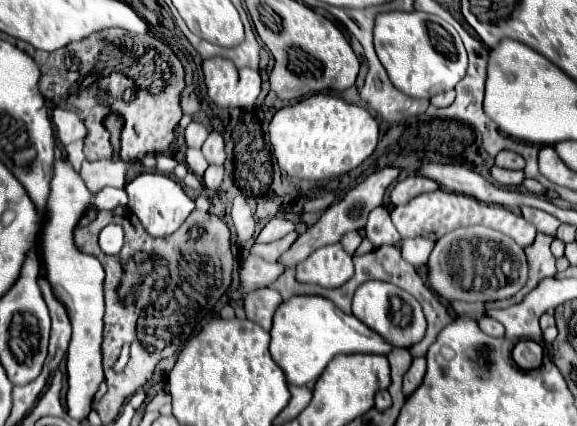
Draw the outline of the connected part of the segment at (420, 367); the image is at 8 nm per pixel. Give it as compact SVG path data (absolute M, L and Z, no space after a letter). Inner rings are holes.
M414 358L410 370L404 374L404 394L410 396L416 386L422 384L422 378L426 374L426 358Z

